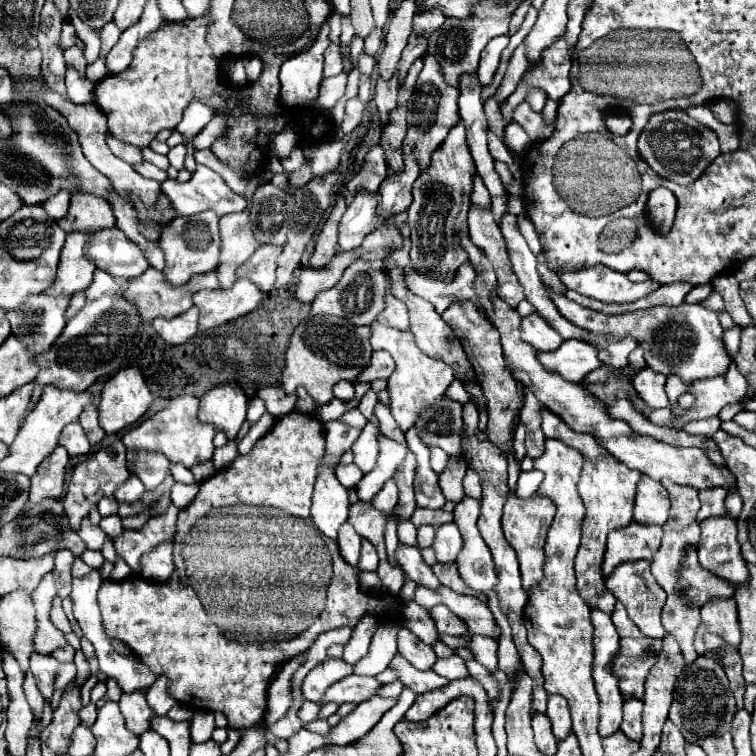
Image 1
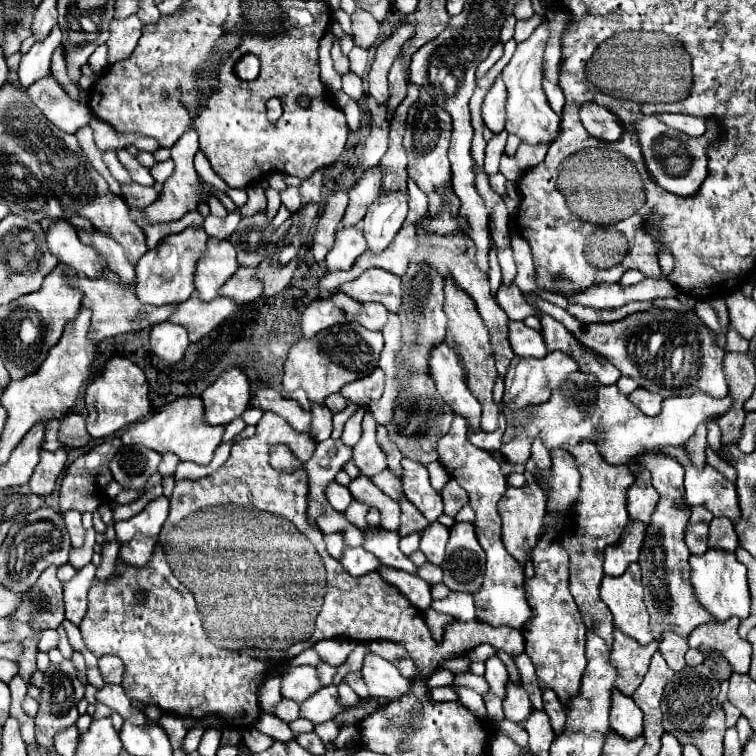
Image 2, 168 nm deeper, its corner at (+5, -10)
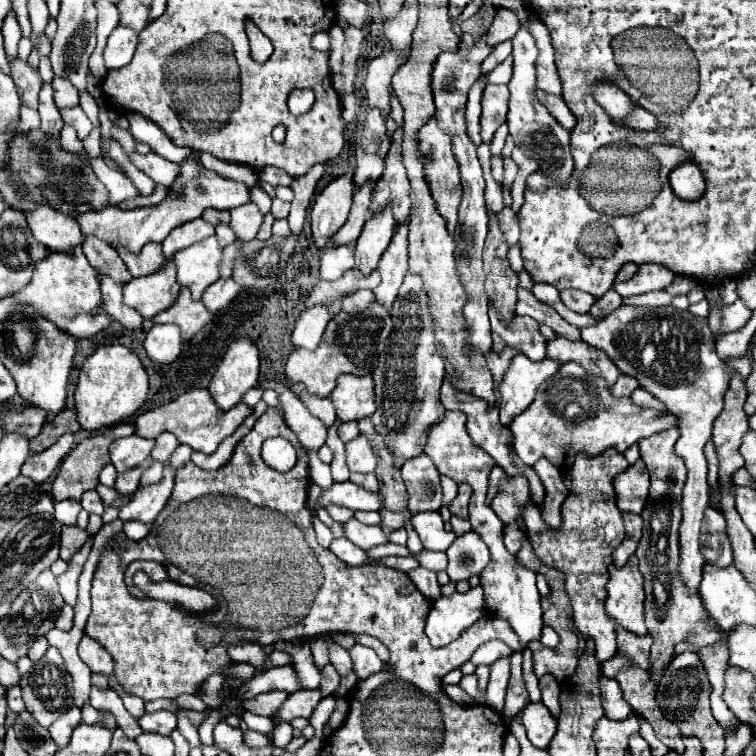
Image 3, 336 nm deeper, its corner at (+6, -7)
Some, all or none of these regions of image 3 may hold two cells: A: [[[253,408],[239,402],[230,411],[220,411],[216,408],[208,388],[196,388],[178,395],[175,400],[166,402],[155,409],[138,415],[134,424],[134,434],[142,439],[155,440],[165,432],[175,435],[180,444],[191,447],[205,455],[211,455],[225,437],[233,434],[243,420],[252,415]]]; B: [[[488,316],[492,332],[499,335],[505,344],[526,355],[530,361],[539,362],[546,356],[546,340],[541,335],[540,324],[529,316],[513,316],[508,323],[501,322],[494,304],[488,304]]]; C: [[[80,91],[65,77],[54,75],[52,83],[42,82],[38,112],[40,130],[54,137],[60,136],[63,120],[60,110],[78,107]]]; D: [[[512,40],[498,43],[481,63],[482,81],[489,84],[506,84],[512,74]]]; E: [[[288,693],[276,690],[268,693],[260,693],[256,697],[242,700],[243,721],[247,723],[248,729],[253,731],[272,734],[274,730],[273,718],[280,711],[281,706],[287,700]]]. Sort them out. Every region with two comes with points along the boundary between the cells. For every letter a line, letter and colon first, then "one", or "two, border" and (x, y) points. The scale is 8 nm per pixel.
A: one
B: one
C: two, border (50, 83), (53, 91), (53, 102), (59, 110)
D: two, border (511, 56), (507, 56), (483, 75)
E: two, border (244, 710), (258, 714), (272, 718)

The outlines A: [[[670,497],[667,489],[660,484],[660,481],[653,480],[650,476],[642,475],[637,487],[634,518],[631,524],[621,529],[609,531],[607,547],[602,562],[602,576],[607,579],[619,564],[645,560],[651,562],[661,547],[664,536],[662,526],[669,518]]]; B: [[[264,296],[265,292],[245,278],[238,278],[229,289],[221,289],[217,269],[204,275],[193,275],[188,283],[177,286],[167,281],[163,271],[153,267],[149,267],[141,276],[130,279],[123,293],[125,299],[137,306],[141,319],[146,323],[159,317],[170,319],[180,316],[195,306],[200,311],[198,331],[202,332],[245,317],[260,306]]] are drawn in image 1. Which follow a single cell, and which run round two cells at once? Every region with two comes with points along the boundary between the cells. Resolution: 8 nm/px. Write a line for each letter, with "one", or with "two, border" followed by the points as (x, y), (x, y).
A: two, border (633, 521), (647, 524), (661, 526)
B: two, border (220, 289), (204, 288), (197, 291), (192, 296), (194, 305)

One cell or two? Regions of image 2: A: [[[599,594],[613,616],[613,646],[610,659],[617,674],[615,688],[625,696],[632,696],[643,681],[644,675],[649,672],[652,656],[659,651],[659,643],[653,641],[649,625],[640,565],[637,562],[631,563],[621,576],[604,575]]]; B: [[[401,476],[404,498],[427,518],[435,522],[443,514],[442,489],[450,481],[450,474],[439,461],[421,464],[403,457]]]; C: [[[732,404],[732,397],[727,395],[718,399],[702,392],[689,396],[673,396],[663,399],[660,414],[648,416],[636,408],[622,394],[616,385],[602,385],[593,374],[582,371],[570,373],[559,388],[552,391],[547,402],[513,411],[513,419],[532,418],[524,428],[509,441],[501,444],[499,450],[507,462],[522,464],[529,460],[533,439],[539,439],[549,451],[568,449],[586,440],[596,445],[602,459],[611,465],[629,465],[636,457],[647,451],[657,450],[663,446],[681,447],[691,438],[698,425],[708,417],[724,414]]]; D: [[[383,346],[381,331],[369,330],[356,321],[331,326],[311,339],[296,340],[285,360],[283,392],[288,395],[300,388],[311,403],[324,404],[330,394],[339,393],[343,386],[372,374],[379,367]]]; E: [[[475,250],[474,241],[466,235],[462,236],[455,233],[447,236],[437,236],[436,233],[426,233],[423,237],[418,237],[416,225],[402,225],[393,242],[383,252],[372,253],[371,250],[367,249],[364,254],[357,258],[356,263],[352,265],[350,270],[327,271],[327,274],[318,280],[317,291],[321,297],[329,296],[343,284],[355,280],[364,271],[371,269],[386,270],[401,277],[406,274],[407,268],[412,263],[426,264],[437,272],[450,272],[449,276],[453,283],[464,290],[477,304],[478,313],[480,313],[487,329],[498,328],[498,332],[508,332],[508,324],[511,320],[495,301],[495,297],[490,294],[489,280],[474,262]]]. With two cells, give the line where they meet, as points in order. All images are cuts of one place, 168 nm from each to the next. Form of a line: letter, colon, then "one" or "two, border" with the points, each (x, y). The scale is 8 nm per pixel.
A: two, border (614, 628), (630, 635), (640, 643), (644, 644), (653, 641)
B: two, border (426, 465), (425, 468), (428, 472), (429, 482), (440, 493)
C: one
D: one
E: one

